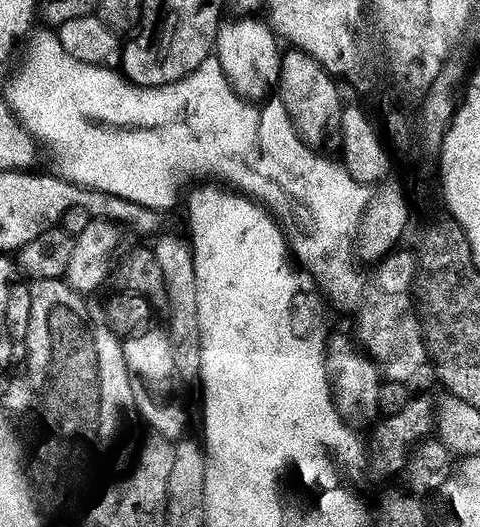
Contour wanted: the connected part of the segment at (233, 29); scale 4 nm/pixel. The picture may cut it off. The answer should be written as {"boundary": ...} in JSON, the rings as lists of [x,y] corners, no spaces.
{"boundary":[[[253,16],[230,19],[222,19],[217,26],[213,55],[221,65],[230,88],[245,98],[264,97],[269,86],[278,81],[278,68],[283,55],[279,50],[280,43],[264,19],[255,20]]]}

